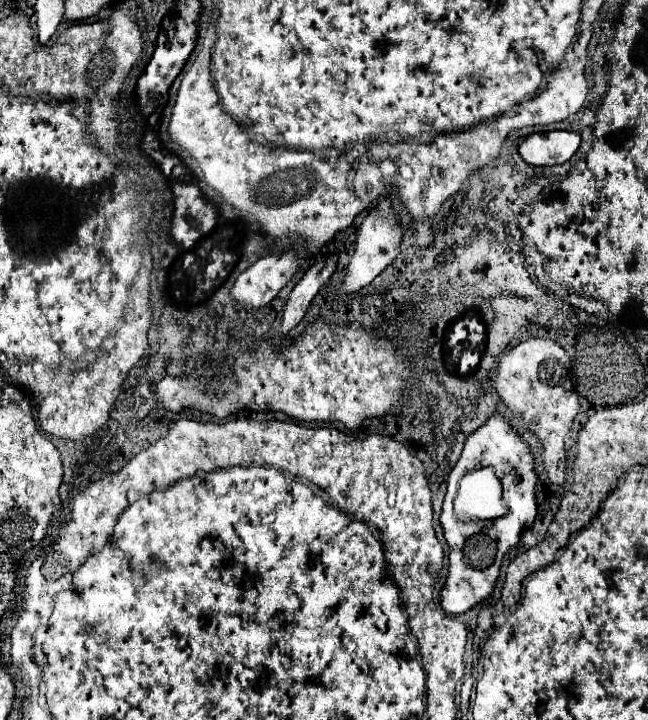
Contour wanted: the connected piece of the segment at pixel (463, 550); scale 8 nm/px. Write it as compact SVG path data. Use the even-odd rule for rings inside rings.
M492 415L478 431L468 435L462 455L454 469L448 475L448 491L444 497L444 509L440 515L440 523L444 529L444 537L450 547L450 567L446 583L440 591L440 605L450 615L460 615L472 609L476 603L484 601L498 579L502 557L510 547L514 547L522 533L534 523L536 517L536 469L534 469L534 455L530 451L530 445L512 429L512 425L502 415ZM492 465L496 469L498 479L504 487L504 501L508 505L508 515L492 519L492 521L480 521L480 519L458 519L454 513L454 495L458 481L474 471Z

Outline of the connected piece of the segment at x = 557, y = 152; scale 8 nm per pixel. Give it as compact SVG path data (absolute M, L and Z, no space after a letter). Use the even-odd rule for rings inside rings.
M574 131L532 133L518 139L518 153L530 165L558 165L568 161L580 145L580 135Z

